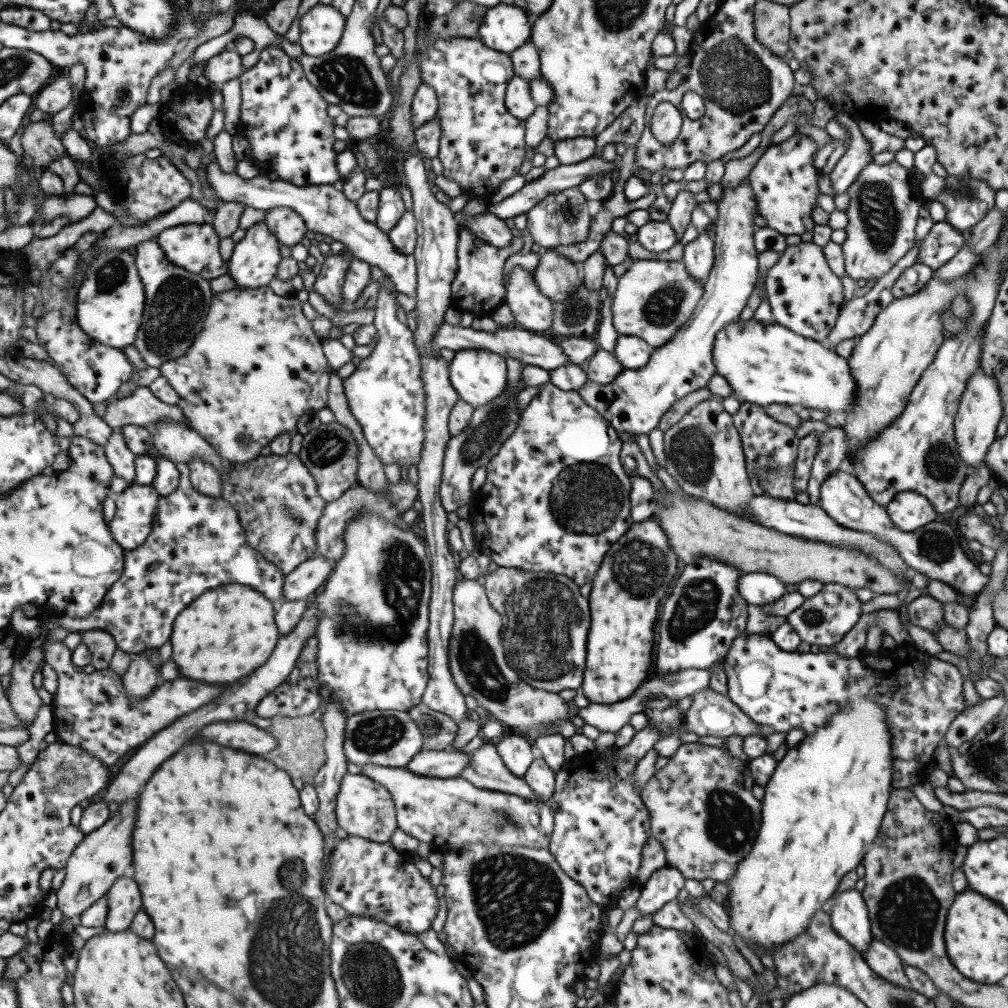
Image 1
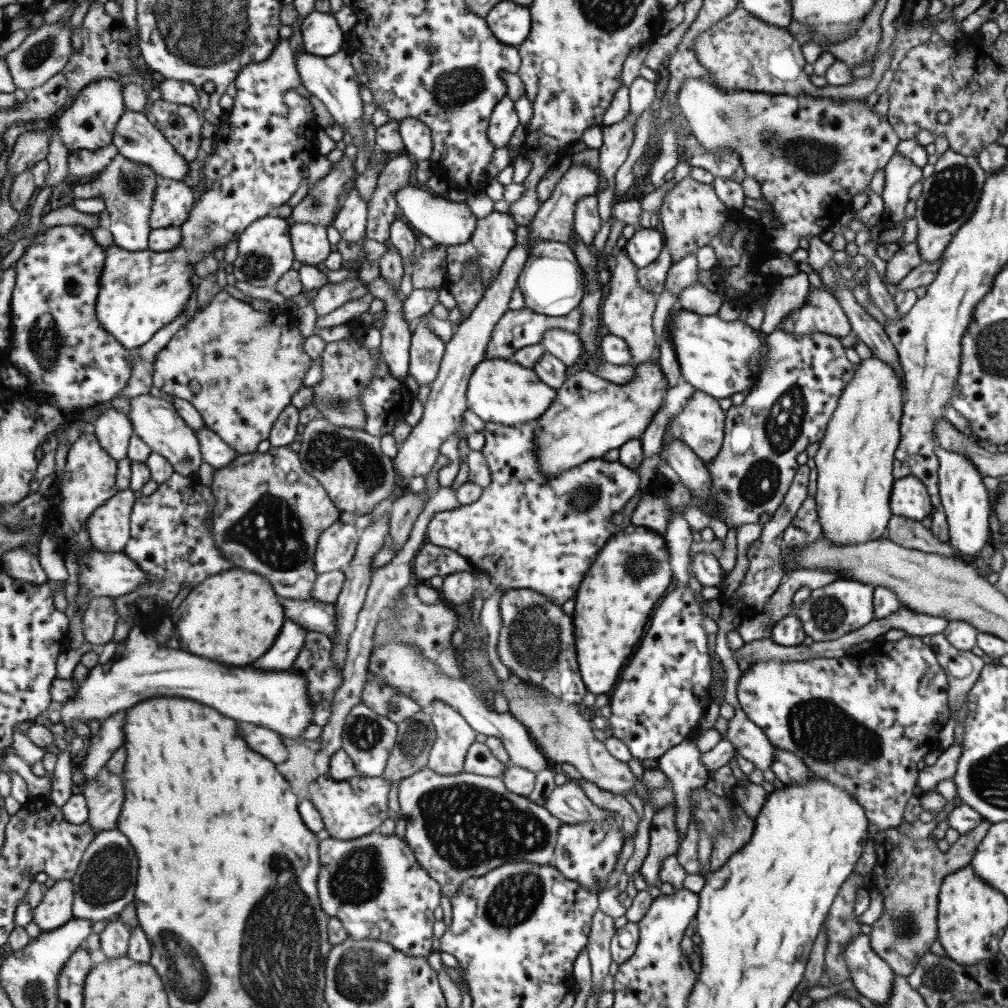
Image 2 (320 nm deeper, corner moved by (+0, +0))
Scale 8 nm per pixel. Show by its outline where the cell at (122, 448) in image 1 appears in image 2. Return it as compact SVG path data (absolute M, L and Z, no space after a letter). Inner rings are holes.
M109 409L94 423L95 434L108 453L115 459L128 458L128 448L135 430L130 417L125 412Z

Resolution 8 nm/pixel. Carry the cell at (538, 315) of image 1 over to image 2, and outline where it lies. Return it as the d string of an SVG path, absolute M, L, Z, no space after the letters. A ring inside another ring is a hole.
M550 328L542 334L540 344L551 356L558 358L566 367L571 366L580 358L580 340L574 332Z

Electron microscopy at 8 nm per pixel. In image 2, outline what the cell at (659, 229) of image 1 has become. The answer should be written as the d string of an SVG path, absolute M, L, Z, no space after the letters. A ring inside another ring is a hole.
M659 228L635 229L626 241L624 253L629 257L635 268L640 269L651 264L664 246L664 239Z

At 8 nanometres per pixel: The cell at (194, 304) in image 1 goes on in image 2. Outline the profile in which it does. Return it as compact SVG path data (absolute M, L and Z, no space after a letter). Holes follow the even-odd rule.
M119 153L98 177L88 183L76 185L73 194L75 199L103 199L107 205L106 210L113 214L106 227L111 232L114 242L121 248L133 252L144 251L149 249L150 234L153 230L153 203L161 180L162 178L153 172L151 166L137 164Z

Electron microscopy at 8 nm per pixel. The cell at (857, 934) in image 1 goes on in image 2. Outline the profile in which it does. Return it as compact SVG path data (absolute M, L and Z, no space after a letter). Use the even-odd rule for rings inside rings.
M856 934L843 948L850 980L855 990L874 1004L886 1006L894 972L870 947L869 937Z

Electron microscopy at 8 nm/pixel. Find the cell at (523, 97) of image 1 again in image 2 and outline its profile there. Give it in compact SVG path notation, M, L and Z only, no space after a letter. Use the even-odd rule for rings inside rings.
M505 95L494 104L491 111L486 130L487 140L495 149L505 147L517 124L513 101Z

